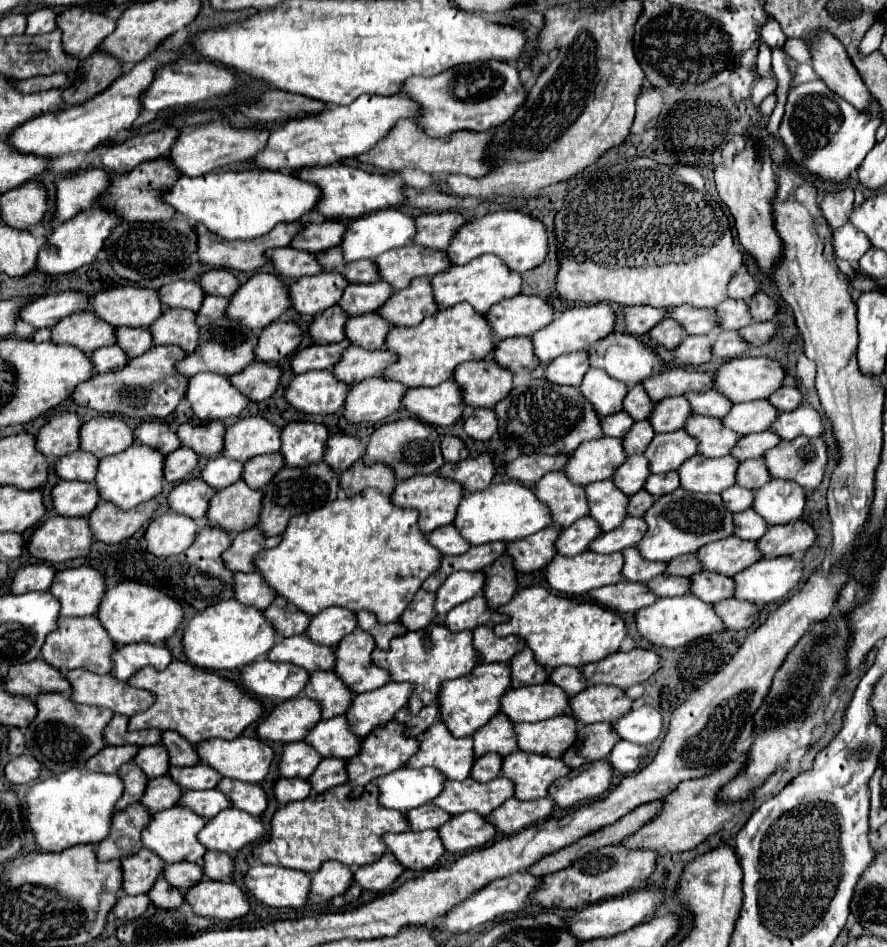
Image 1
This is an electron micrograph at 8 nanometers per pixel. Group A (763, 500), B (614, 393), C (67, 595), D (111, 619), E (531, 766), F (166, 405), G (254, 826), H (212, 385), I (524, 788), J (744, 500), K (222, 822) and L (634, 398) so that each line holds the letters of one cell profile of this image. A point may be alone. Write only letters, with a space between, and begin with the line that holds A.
A
B
C
D
E I
F
G K
H
J
L

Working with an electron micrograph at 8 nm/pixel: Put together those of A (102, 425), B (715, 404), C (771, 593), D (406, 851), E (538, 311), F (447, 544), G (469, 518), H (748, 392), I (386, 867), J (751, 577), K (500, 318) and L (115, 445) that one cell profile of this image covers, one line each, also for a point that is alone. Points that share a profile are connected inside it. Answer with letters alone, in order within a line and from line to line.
A L
B
C J
D
E K
F
G
H
I

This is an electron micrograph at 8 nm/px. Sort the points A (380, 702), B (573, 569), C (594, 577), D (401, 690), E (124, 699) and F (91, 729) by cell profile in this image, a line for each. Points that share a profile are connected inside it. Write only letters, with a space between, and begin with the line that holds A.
A D
B C
E
F

